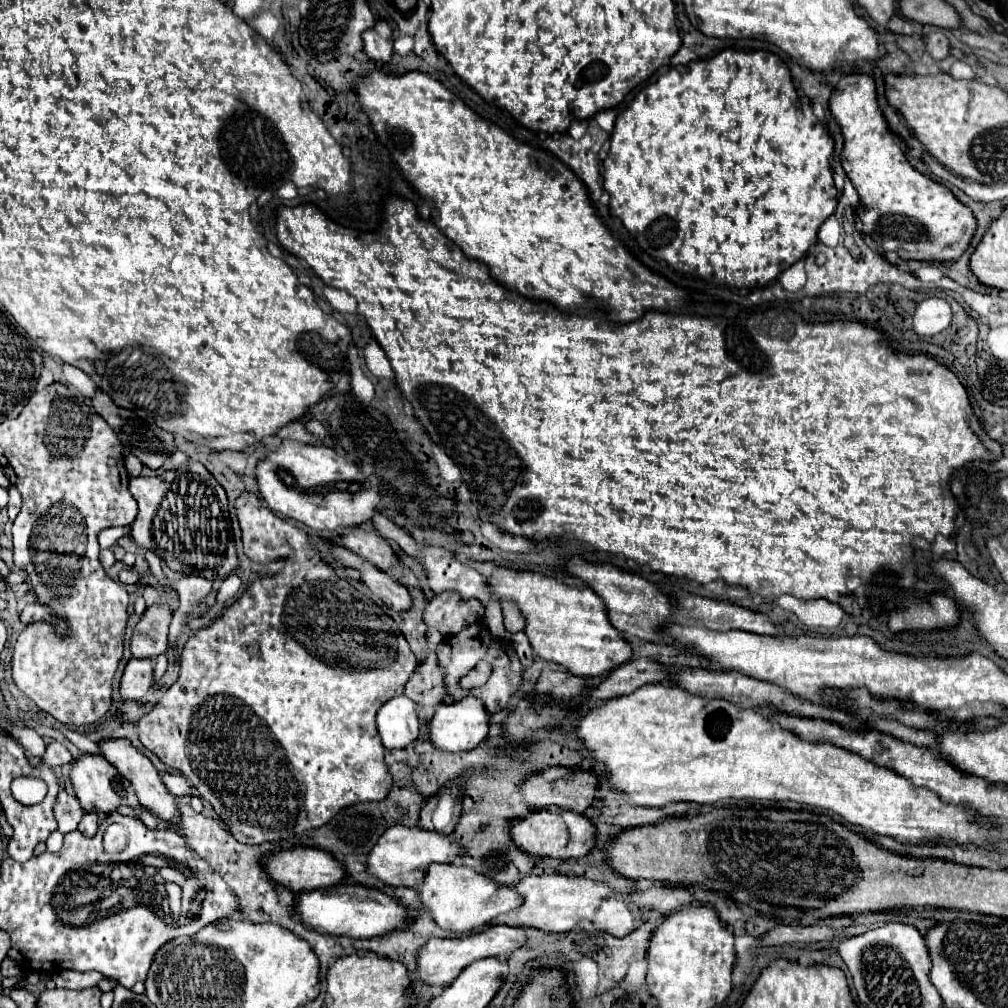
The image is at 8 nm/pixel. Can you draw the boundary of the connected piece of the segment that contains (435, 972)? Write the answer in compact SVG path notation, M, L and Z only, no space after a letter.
M497 924L489 926L483 932L461 936L461 938L431 938L425 948L419 952L419 964L417 964L417 974L423 982L437 986L437 984L451 984L463 968L467 968L471 962L481 960L485 956L499 956L507 958L511 956L517 948L521 948L527 940L527 934L521 928L513 928L507 924Z

